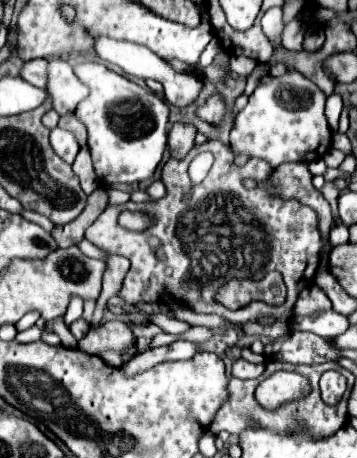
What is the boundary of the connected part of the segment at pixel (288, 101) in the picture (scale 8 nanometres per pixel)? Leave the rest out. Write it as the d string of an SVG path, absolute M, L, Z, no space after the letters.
M296 70L282 76L266 76L260 80L246 108L236 116L230 132L230 146L236 152L234 164L244 166L248 158L266 160L272 168L280 164L280 154L296 152L328 152L332 132L324 114L326 94Z

